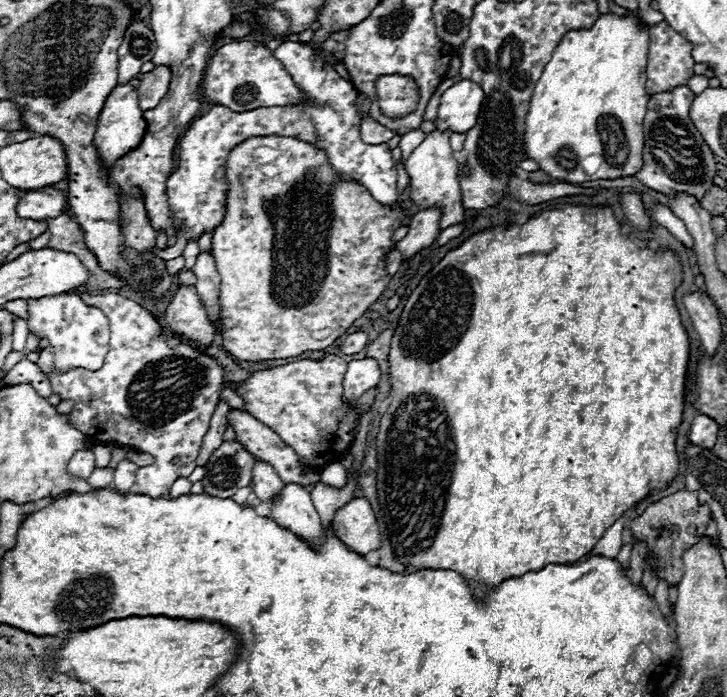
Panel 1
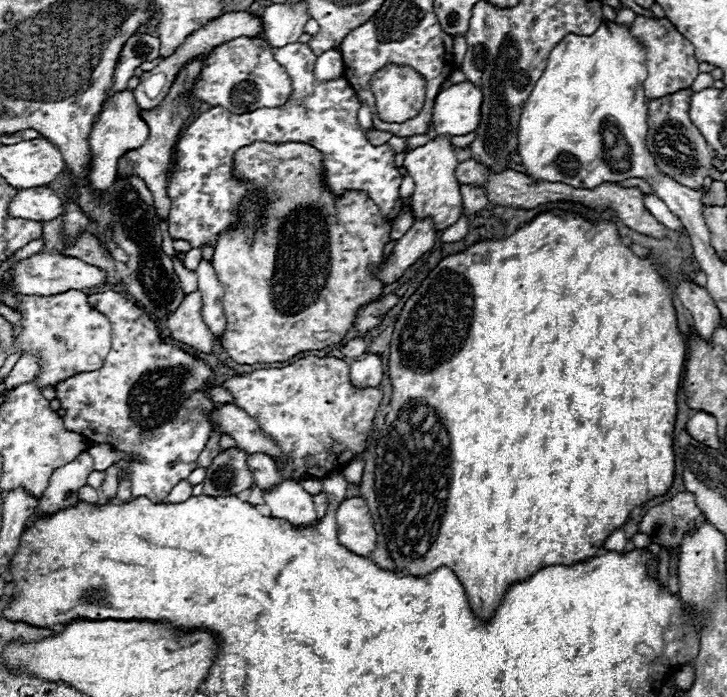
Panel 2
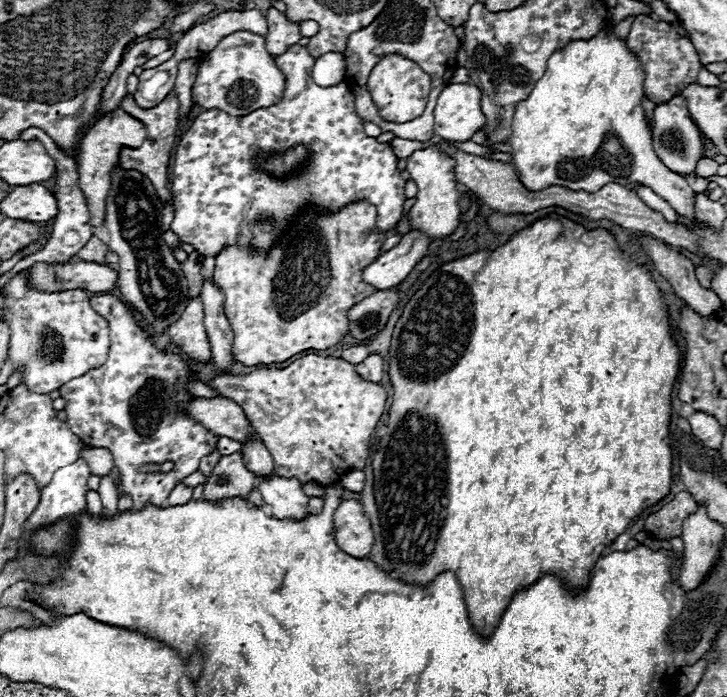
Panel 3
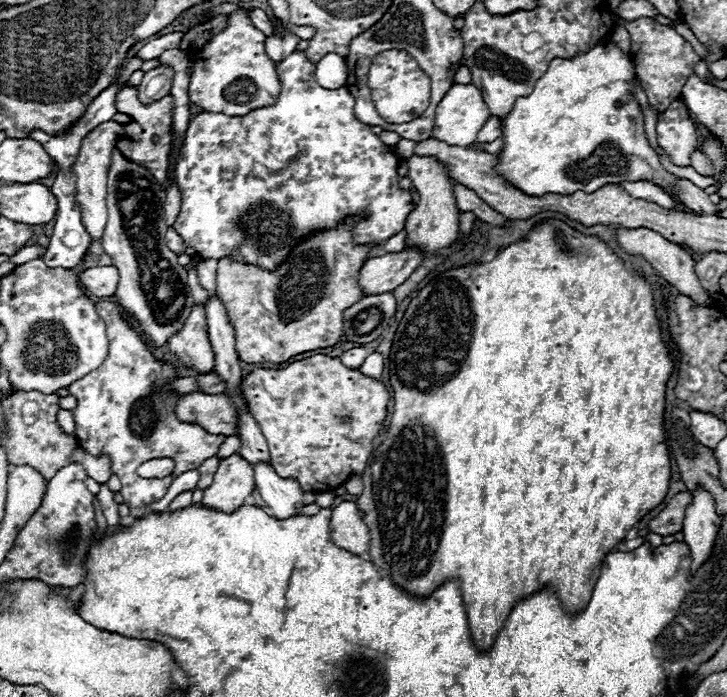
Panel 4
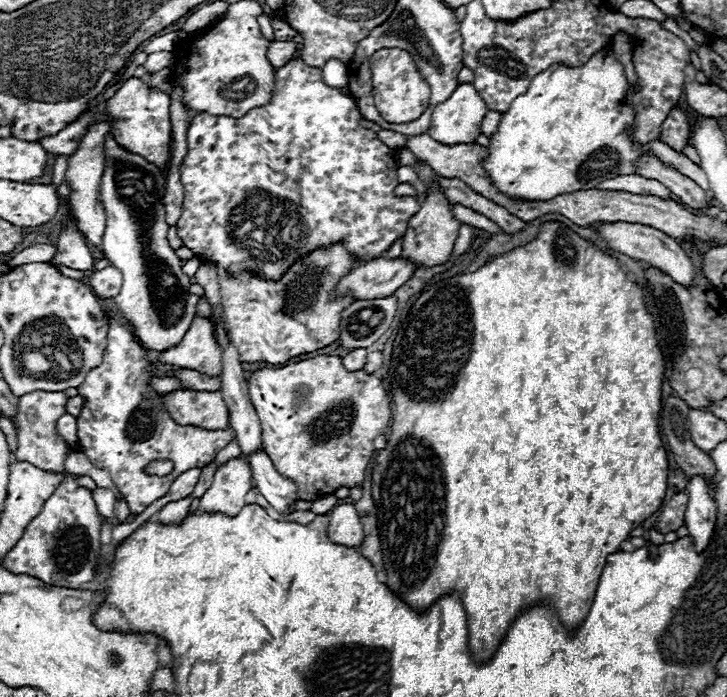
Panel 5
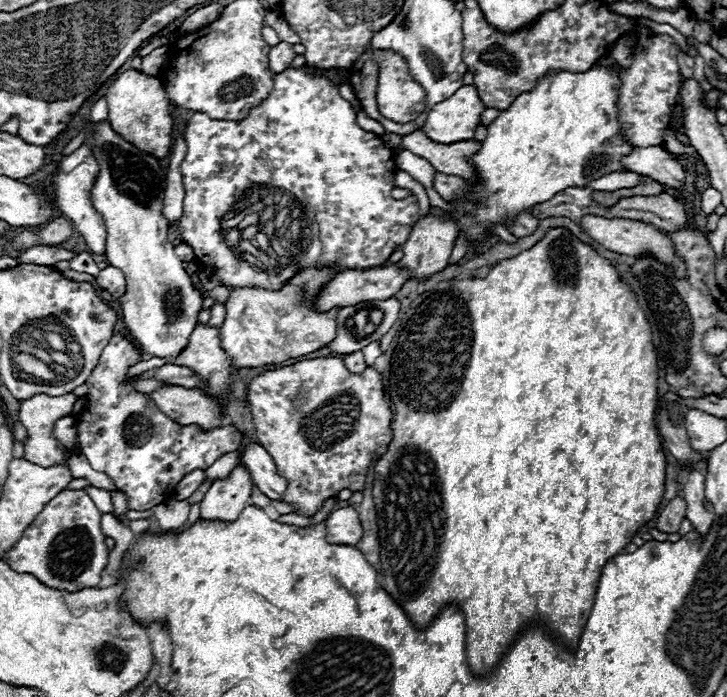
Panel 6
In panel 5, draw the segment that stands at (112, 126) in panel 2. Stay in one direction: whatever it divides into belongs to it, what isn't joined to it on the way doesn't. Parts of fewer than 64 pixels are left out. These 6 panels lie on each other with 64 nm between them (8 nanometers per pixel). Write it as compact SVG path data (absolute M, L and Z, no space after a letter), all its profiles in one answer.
M100 122L94 128L90 128L78 146L78 152L74 152L74 156L68 158L68 170L66 170L66 180L72 186L72 194L68 196L68 200L78 220L78 228L82 228L86 240L90 240L90 246L94 248L100 248L106 226L104 206L100 202L100 182L104 172L104 138L106 134L110 134L110 130L112 130L110 122Z

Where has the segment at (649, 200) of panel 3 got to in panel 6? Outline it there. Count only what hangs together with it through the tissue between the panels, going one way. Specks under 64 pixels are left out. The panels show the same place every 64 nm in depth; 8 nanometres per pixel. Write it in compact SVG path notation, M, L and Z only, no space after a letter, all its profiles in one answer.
M612 172L612 174L606 174L598 180L592 180L588 184L588 188L602 190L602 192L614 192L614 190L620 190L620 188L634 188L640 182L642 182L642 178L634 172Z

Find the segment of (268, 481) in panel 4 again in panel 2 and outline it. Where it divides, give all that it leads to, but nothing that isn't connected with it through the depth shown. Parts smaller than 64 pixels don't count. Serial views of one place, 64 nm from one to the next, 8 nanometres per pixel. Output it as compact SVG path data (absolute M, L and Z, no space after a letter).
M282 480L280 486L264 492L264 500L270 506L270 516L286 520L296 528L314 526L318 522L312 494L308 494L298 480Z

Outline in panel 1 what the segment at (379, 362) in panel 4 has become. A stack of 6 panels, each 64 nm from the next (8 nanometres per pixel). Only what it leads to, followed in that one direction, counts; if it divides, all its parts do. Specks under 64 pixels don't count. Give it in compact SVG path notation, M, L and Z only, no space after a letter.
M372 358L366 360L352 360L348 362L348 370L342 380L344 398L346 400L358 400L366 390L374 388L380 380L380 368L378 362Z

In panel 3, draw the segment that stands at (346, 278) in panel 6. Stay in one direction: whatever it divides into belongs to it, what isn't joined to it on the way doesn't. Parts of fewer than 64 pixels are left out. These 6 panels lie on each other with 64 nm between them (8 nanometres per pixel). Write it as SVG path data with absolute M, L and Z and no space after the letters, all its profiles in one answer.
M420 230L406 232L392 250L380 254L364 270L364 280L368 284L374 284L376 290L392 290L426 256L428 246L430 246L430 236L426 236L424 232Z

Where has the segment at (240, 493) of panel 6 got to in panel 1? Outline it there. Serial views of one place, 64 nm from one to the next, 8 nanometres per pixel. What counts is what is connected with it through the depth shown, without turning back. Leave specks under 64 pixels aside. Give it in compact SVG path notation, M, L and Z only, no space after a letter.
M238 440L222 442L204 466L204 492L218 498L234 496L238 488L250 486L254 462L256 458Z

